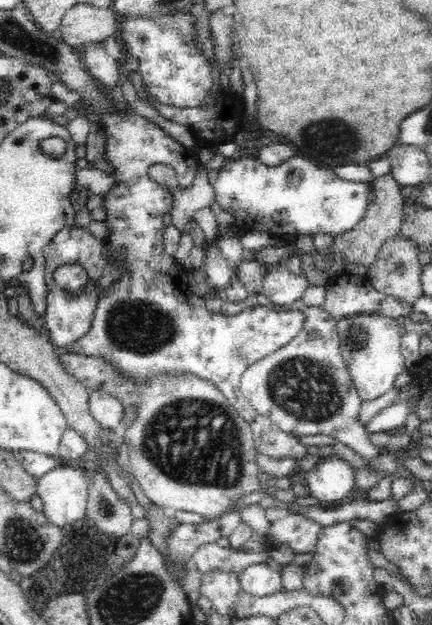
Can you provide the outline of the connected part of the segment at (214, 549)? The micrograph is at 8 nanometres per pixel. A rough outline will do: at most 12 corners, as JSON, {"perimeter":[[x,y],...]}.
{"perimeter":[[203,544],[192,556],[202,574],[216,570],[240,574],[264,563],[266,550],[248,552]]}

